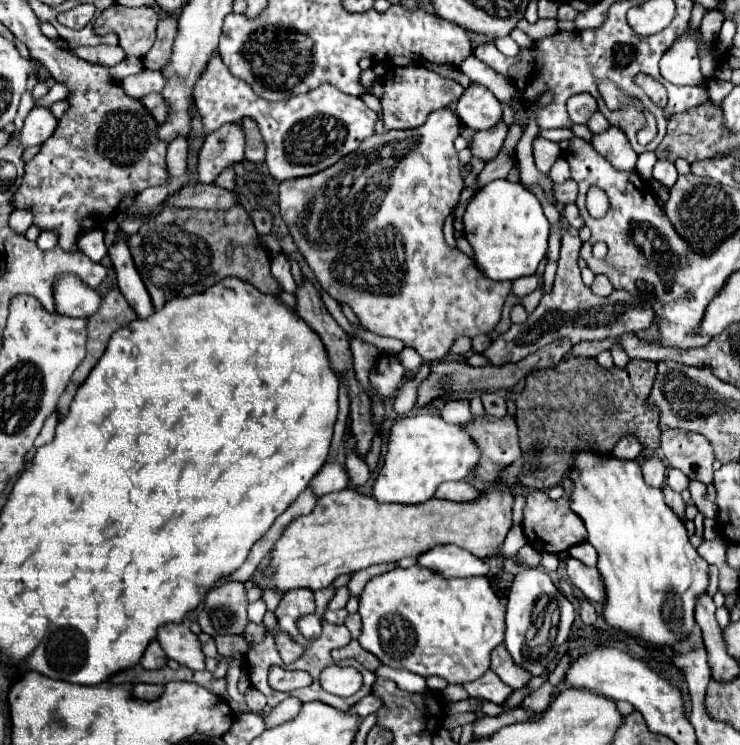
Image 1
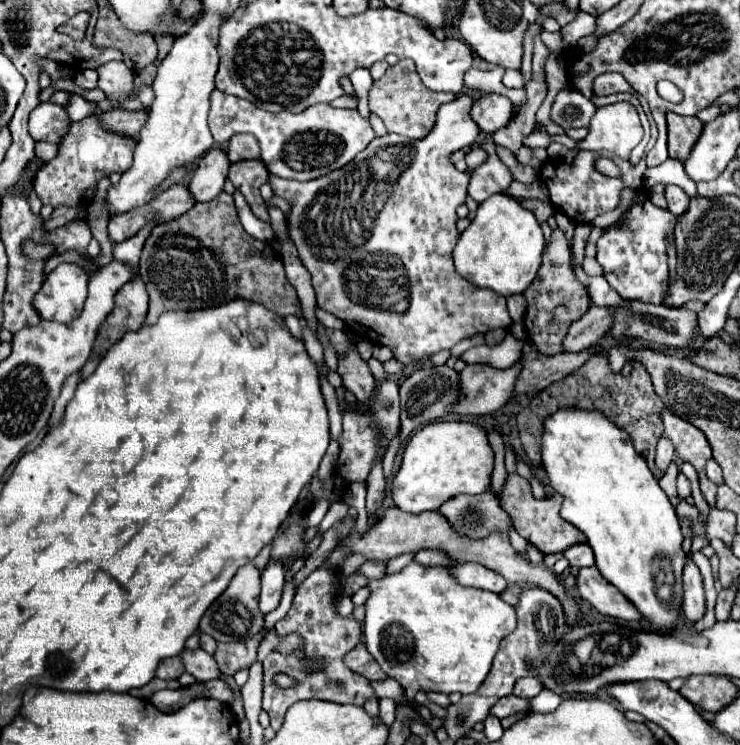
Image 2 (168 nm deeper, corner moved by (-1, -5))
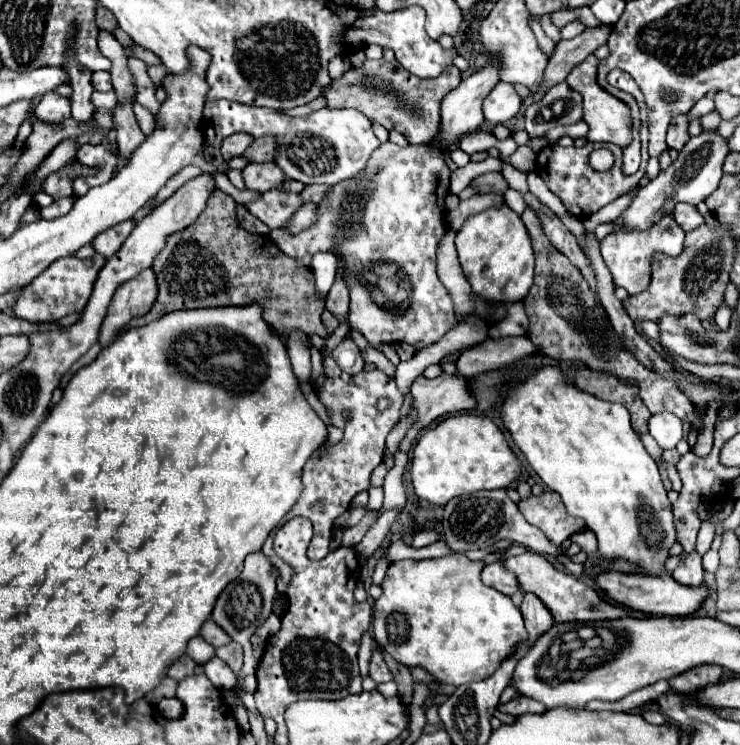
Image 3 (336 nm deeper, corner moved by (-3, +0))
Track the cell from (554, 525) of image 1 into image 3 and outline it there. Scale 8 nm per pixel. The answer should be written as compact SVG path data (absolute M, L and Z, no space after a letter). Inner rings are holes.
M545 491L539 497L529 495L519 501L521 515L535 527L539 527L553 545L561 545L565 539L585 529L585 521L565 513L559 493Z

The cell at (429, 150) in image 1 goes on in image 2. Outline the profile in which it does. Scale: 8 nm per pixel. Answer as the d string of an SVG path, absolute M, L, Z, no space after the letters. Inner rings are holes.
M469 92L459 94L455 100L439 108L437 122L423 140L411 140L397 134L375 138L371 146L359 152L351 164L319 180L297 182L269 174L269 186L273 188L273 192L291 202L289 234L299 250L303 266L313 276L317 306L341 318L353 334L359 332L359 336L363 336L365 340L389 346L395 358L403 364L413 364L423 356L449 350L457 342L473 334L485 334L497 328L511 326L505 298L497 292L471 286L471 282L465 282L465 278L461 278L453 268L453 248L459 238L459 230L455 228L455 210L465 202L469 174L459 172L449 162L449 156L455 150L467 148L469 144L479 140L481 130L469 114L473 102L475 100L473 96L469 96Z

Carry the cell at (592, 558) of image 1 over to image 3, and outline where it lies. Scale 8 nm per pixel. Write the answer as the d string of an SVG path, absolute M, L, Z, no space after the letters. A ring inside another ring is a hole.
M581 531L581 533L575 533L571 537L573 543L577 543L581 547L581 551L585 551L587 555L593 555L597 551L597 539L593 537L591 531Z

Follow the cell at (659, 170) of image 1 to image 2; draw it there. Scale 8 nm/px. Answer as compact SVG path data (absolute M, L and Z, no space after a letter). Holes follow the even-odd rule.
M667 186L665 198L667 198L667 208L669 208L669 212L673 212L675 216L683 216L683 214L687 212L691 198L689 198L679 186Z

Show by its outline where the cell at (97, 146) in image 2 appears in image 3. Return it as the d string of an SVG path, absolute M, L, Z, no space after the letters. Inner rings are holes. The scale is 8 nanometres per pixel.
M73 159L73 161L69 161L69 165L65 165L65 167L61 167L57 173L51 173L45 181L43 181L43 185L41 185L41 189L45 191L45 193L49 193L53 199L61 199L61 197L73 197L73 181L77 179L77 175L83 175L85 173L85 169L87 167L83 167L77 159Z

